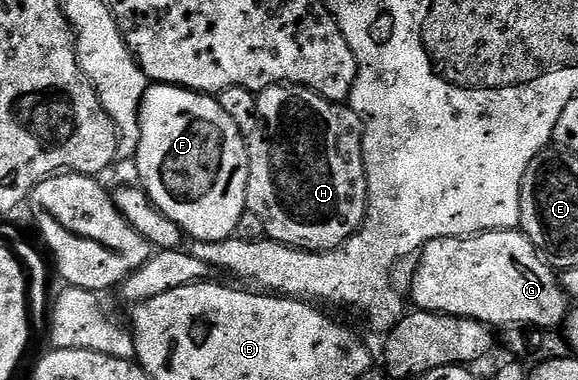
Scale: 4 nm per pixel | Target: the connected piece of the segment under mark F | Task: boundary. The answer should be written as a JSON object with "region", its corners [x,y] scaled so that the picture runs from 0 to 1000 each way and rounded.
{"region":[[[260,221],[254,224],[249,253],[246,255],[246,282],[239,297],[239,313],[242,316],[242,379],[239,382],[239,403],[235,408],[240,468],[237,476],[242,482],[244,497],[253,503],[254,516],[260,518],[268,547],[277,558],[284,558],[284,568],[291,568],[291,579],[303,584],[324,629],[337,626],[334,632],[337,639],[375,642],[389,626],[407,624],[413,613],[412,592],[419,584],[419,563],[424,566],[427,561],[426,508],[429,505],[433,397],[429,392],[427,366],[412,345],[408,326],[401,326],[401,305],[394,305],[394,295],[388,295],[388,284],[381,284],[375,255],[365,253],[356,242],[320,237],[317,226]]]}

